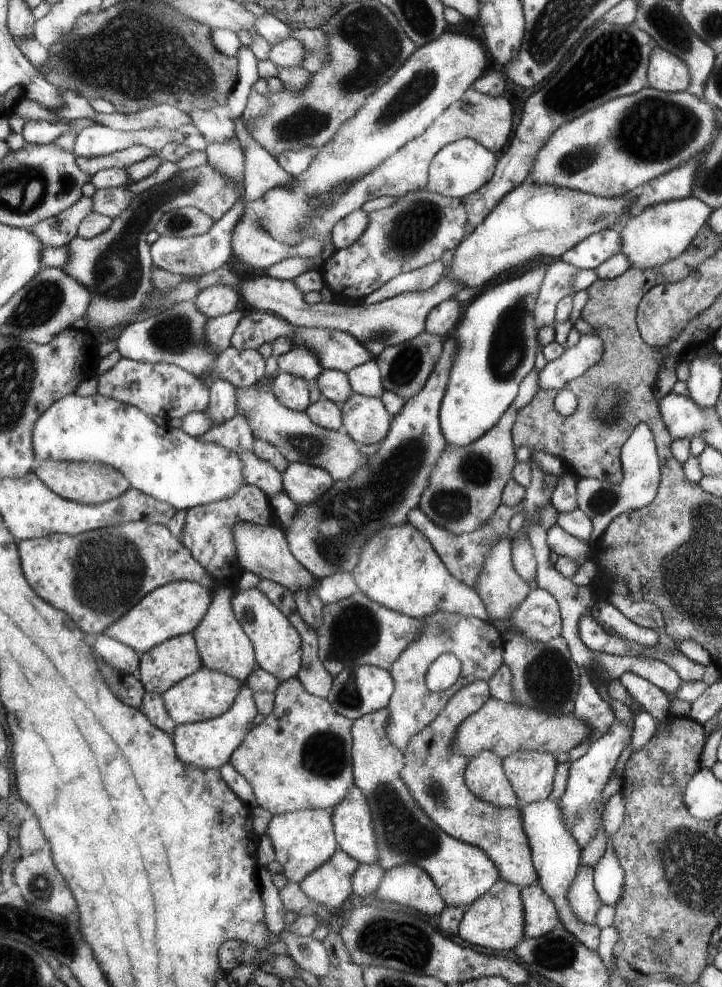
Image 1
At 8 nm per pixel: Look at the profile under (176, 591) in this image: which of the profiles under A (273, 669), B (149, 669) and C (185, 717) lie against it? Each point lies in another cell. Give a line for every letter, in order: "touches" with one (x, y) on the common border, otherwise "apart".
A: apart
B: touches (165, 640)
C: apart

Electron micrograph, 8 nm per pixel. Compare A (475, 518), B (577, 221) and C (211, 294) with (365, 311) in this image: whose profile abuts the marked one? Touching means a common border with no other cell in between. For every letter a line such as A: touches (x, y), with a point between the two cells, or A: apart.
A: apart
B: touches (455, 280)
C: touches (227, 286)

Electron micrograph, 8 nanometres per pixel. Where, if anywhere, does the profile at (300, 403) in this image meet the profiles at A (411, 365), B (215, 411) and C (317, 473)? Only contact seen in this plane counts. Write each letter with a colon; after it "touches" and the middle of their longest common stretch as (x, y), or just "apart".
A: apart
B: apart
C: apart

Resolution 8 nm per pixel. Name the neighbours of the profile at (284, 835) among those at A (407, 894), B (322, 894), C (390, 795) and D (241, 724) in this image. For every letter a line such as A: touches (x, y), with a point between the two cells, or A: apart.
A: apart
B: touches (317, 866)
C: apart
D: apart

